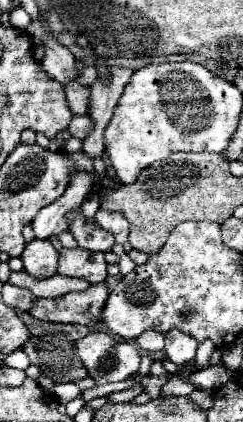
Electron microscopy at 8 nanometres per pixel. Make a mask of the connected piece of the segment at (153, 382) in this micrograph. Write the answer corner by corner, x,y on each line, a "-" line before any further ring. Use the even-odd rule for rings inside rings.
143,377
141,379
141,383
145,385
145,393
151,397
151,399
155,399
155,397
159,397
161,395
161,387
167,383
167,377

